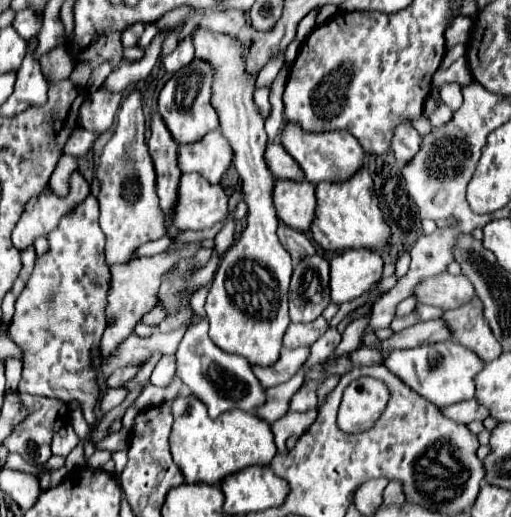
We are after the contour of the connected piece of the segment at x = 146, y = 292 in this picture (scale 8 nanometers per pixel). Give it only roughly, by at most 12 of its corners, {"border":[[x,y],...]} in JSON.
{"border":[[201,241],[111,267],[101,341],[109,355],[157,305],[161,273]]}

